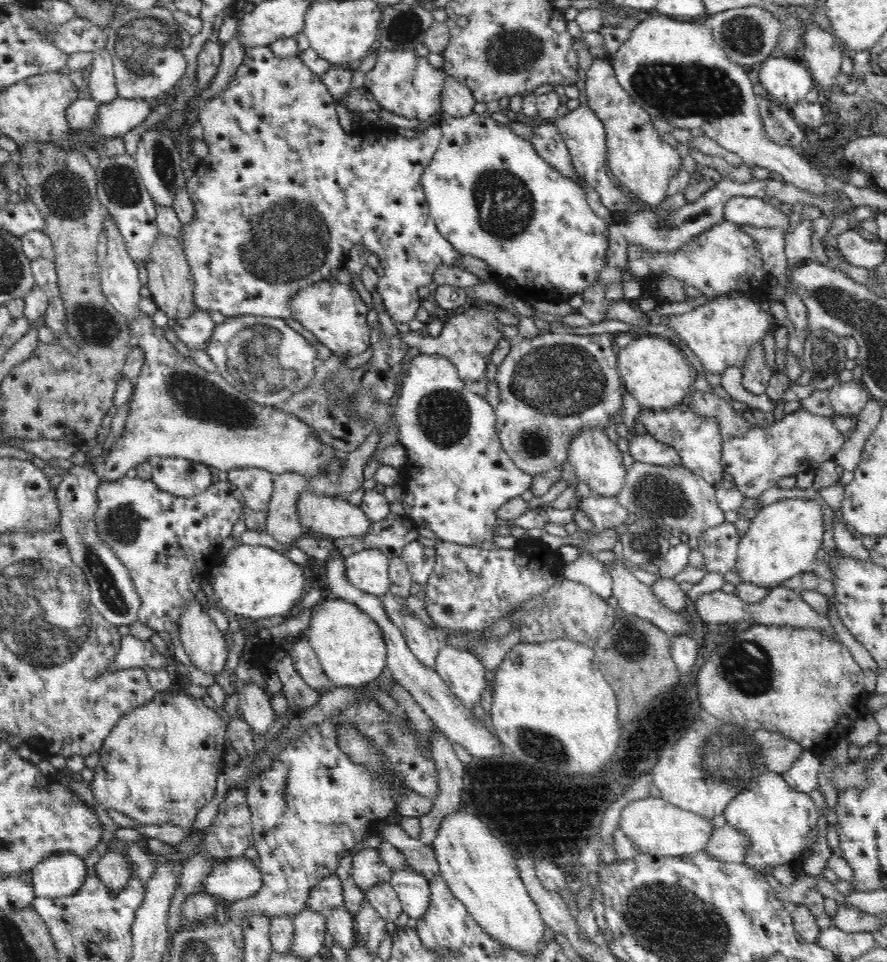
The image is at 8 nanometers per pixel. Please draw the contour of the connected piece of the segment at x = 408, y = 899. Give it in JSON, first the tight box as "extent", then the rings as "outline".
{"extent":[391,868,431,919],"outline":[[[411,868],[394,871],[391,885],[400,899],[408,918],[419,919],[426,914],[431,898],[429,880]]]}

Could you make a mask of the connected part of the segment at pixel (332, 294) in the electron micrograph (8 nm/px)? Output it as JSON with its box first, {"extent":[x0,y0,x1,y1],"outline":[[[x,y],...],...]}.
{"extent":[293,281,370,357],"outline":[[[320,281],[298,293],[293,298],[295,320],[314,333],[331,352],[351,352],[359,357],[370,342],[370,328],[366,321],[368,308],[358,294],[340,281]]]}

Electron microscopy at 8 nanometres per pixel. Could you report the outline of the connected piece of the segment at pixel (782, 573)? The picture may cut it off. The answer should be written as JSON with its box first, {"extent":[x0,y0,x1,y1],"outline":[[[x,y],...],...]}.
{"extent":[737,498,824,587],"outline":[[[782,498],[762,507],[749,522],[748,531],[740,538],[737,572],[743,582],[754,582],[760,586],[776,587],[783,581],[810,571],[816,561],[816,554],[822,548],[824,536],[824,510],[814,498]]]}

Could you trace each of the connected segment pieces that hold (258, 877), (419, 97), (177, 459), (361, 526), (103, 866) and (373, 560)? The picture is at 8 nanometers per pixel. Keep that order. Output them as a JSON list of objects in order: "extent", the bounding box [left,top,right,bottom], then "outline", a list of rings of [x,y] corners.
[{"extent":[203,855,263,902],"outline":[[[246,855],[224,862],[203,879],[203,886],[208,891],[223,897],[227,902],[250,898],[258,894],[263,884],[262,871]]]},{"extent":[365,51,441,121],"outline":[[[383,51],[373,69],[365,74],[365,85],[386,111],[408,119],[426,121],[441,107],[441,70],[433,68],[426,58],[419,57],[414,51]]]},{"extent":[148,456,212,497],"outline":[[[151,456],[148,458],[152,476],[150,481],[165,493],[175,497],[190,497],[206,490],[212,484],[210,468],[204,462],[181,456]]]},{"extent":[299,494,373,538],"outline":[[[301,494],[299,519],[303,528],[320,537],[360,538],[370,534],[373,520],[358,506],[344,498]]]},{"extent":[94,847,128,890],"outline":[[[103,847],[104,856],[94,864],[96,877],[112,890],[122,890],[128,882],[127,863],[120,850]]]},{"extent":[345,548,389,598],"outline":[[[364,548],[352,552],[345,561],[352,585],[380,598],[389,592],[389,558],[380,549]]]}]

